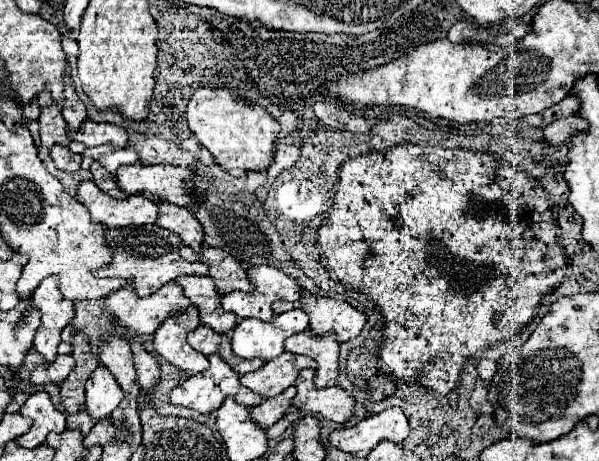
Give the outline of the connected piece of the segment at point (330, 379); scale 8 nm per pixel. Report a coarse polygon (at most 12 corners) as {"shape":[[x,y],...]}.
{"shape":[[310,330],[286,340],[286,350],[316,360],[316,388],[336,384],[334,336]]}

